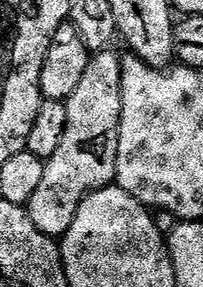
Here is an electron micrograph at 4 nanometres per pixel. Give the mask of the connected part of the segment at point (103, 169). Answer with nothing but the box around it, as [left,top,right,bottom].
[26,54,122,238]

